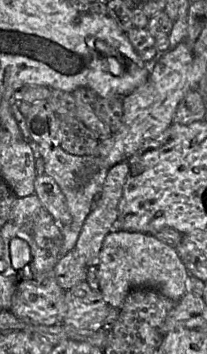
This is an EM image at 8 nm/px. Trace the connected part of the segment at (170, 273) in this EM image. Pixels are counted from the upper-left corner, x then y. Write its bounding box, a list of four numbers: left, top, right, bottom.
[95,230,189,309]

